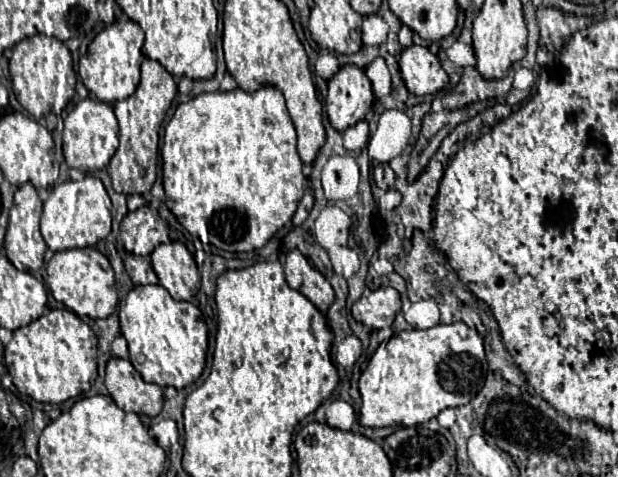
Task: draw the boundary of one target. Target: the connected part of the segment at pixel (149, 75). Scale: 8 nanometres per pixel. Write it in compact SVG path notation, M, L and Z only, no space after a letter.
M144 60L142 78L136 92L124 102L114 104L114 114L120 124L120 146L110 160L112 186L120 194L148 194L158 176L158 130L176 96L174 78L160 66L160 62Z

